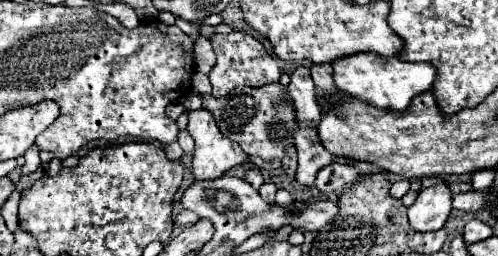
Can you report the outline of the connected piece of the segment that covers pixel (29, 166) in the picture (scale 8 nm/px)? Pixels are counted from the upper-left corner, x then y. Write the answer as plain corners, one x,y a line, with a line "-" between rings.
32,146
32,150
28,150
28,154
24,154
24,166
20,168
20,176
28,176
28,174
32,174
40,166
38,154
40,154
38,146

